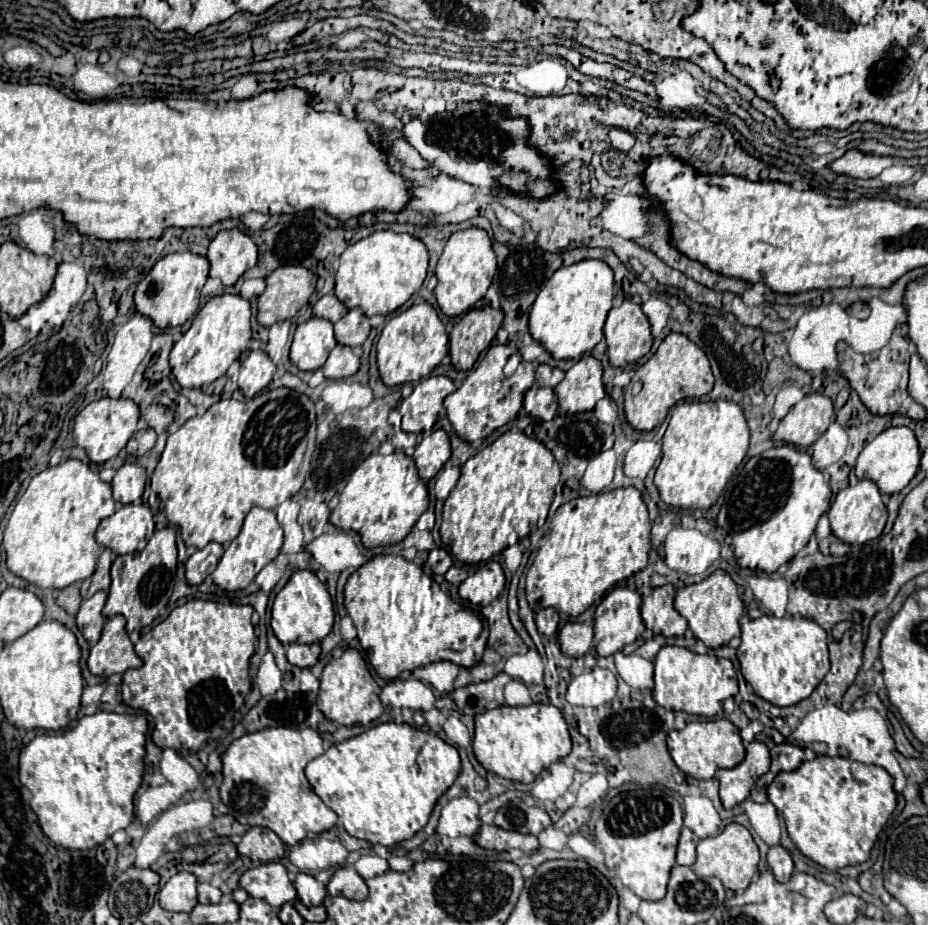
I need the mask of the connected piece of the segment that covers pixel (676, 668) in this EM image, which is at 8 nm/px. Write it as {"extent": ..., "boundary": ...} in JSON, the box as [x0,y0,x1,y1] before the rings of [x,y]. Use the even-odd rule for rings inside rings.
{"extent":[653,646,739,716],"boundary":[[[665,646],[661,648],[661,652],[657,654],[654,660],[654,687],[653,698],[659,706],[667,708],[667,710],[683,710],[687,714],[695,714],[695,716],[715,716],[723,710],[723,702],[731,696],[735,696],[739,692],[737,688],[737,674],[735,674],[735,666],[731,664],[731,660],[725,658],[717,658],[715,654],[695,654],[687,648],[681,646]]]}

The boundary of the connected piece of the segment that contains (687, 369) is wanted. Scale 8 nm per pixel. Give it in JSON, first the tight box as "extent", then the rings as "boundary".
{"extent":[625,334,713,430],"boundary":[[[669,334],[657,352],[635,370],[633,381],[640,383],[639,394],[627,392],[625,396],[625,418],[635,430],[653,430],[663,424],[671,406],[685,398],[699,398],[711,392],[713,374],[705,352],[691,342],[685,334]]]}

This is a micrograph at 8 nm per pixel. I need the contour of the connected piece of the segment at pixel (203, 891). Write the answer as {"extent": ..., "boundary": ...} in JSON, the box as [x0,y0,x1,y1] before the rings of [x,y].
{"extent":[197,882,221,904],"boundary":[[[201,882],[197,886],[197,894],[199,894],[199,902],[201,904],[217,904],[221,900],[221,890],[207,884],[207,882]]]}

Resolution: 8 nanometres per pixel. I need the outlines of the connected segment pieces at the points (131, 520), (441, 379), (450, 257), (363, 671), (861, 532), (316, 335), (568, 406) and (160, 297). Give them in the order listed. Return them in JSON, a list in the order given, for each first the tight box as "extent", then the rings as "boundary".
[{"extent":[97,504,153,554],"boundary":[[[125,504],[97,528],[97,542],[115,554],[141,552],[153,532],[153,514],[147,504]]]},{"extent":[399,376,455,432],"boundary":[[[429,376],[421,380],[409,398],[399,404],[405,432],[431,432],[437,420],[445,416],[443,400],[455,392],[455,384],[445,376]]]},{"extent":[435,228,497,316],"boundary":[[[469,228],[465,232],[455,232],[447,244],[445,250],[437,262],[437,286],[435,286],[435,298],[443,314],[447,316],[461,316],[465,314],[477,300],[481,300],[495,276],[497,260],[495,252],[491,248],[491,238],[481,228]]]},{"extent":[317,648,383,726],"boundary":[[[353,648],[345,650],[339,658],[333,658],[321,674],[321,690],[317,698],[317,708],[323,712],[325,718],[343,726],[367,726],[369,722],[377,720],[383,714],[383,706],[379,700],[379,686],[369,674],[369,668],[361,654]]]},{"extent":[827,480,887,544],"boundary":[[[861,480],[855,486],[843,488],[835,496],[827,516],[829,516],[829,522],[831,522],[833,534],[845,544],[865,544],[869,540],[875,540],[877,536],[881,536],[881,532],[887,524],[887,508],[881,500],[877,484],[871,482],[871,480]]]},{"extent":[291,318,335,370],"boundary":[[[309,318],[299,324],[293,334],[291,362],[299,370],[317,370],[325,364],[329,352],[335,348],[333,324],[325,318]]]},{"extent":[555,356,605,414],"boundary":[[[583,356],[573,368],[569,368],[565,372],[565,378],[561,384],[555,386],[555,394],[559,400],[559,408],[565,410],[567,414],[575,414],[575,412],[587,412],[593,410],[595,404],[605,396],[605,386],[603,386],[603,366],[599,360],[595,360],[593,356]]]},{"extent":[133,252,209,328],"boundary":[[[175,252],[167,254],[161,258],[151,272],[137,284],[133,302],[135,310],[141,312],[143,316],[149,316],[155,326],[159,328],[169,328],[169,326],[181,326],[189,318],[193,318],[199,310],[199,298],[201,298],[201,288],[207,280],[209,274],[209,262],[203,256],[191,254],[191,252]]]}]

